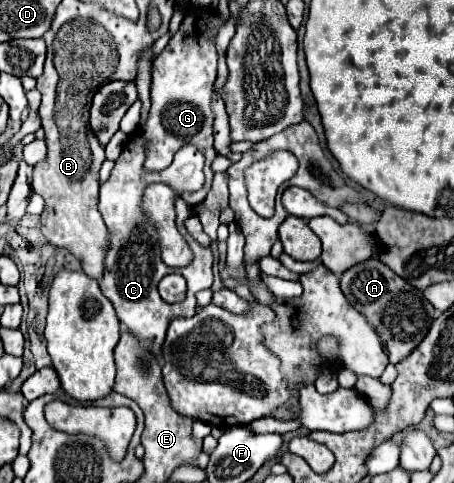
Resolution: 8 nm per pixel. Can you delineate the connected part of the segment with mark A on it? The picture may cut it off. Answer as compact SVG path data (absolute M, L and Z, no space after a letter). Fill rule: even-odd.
M371 257L363 263L357 263L355 267L349 267L341 275L341 291L347 297L347 301L365 315L369 325L377 331L381 337L383 349L389 355L389 363L397 365L403 361L415 345L419 345L433 319L435 319L435 309L433 305L423 297L423 293L411 285L407 285L405 279L401 279L397 273L393 273L383 261L377 257Z

